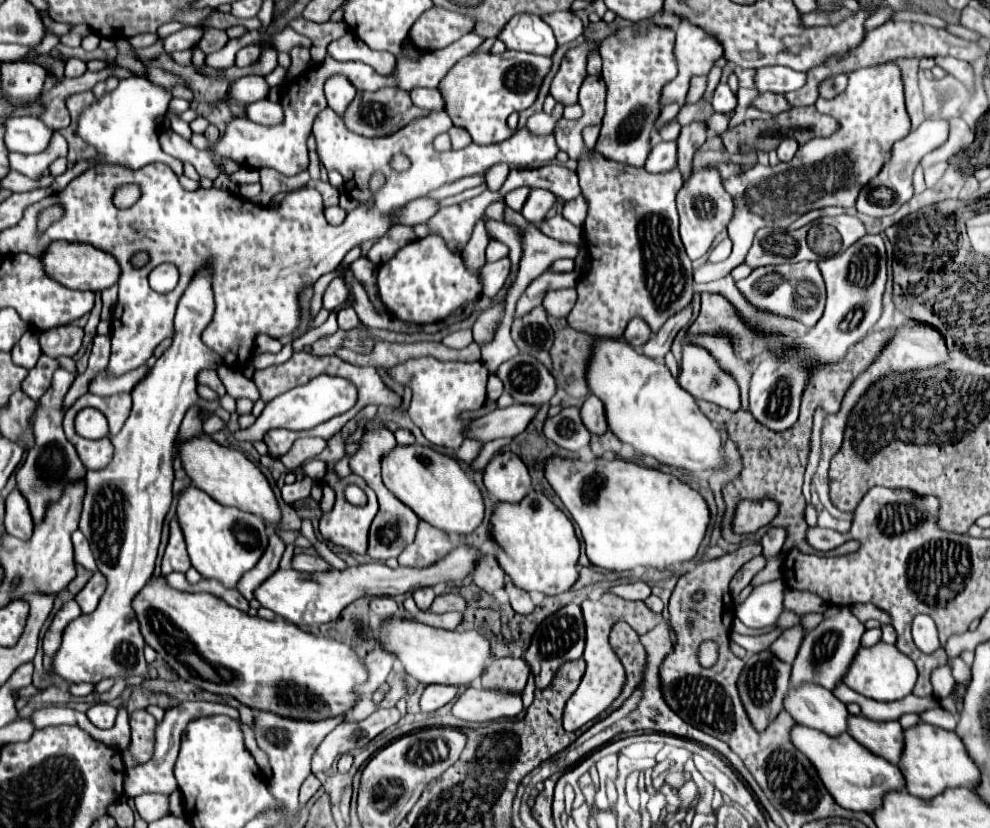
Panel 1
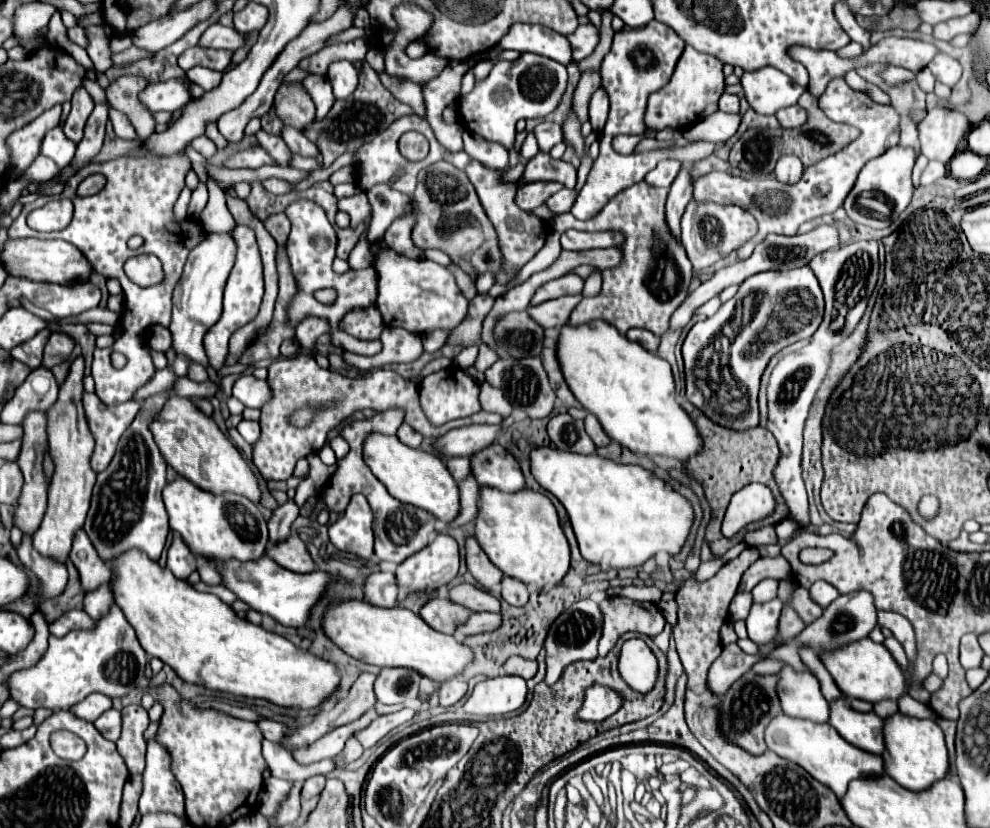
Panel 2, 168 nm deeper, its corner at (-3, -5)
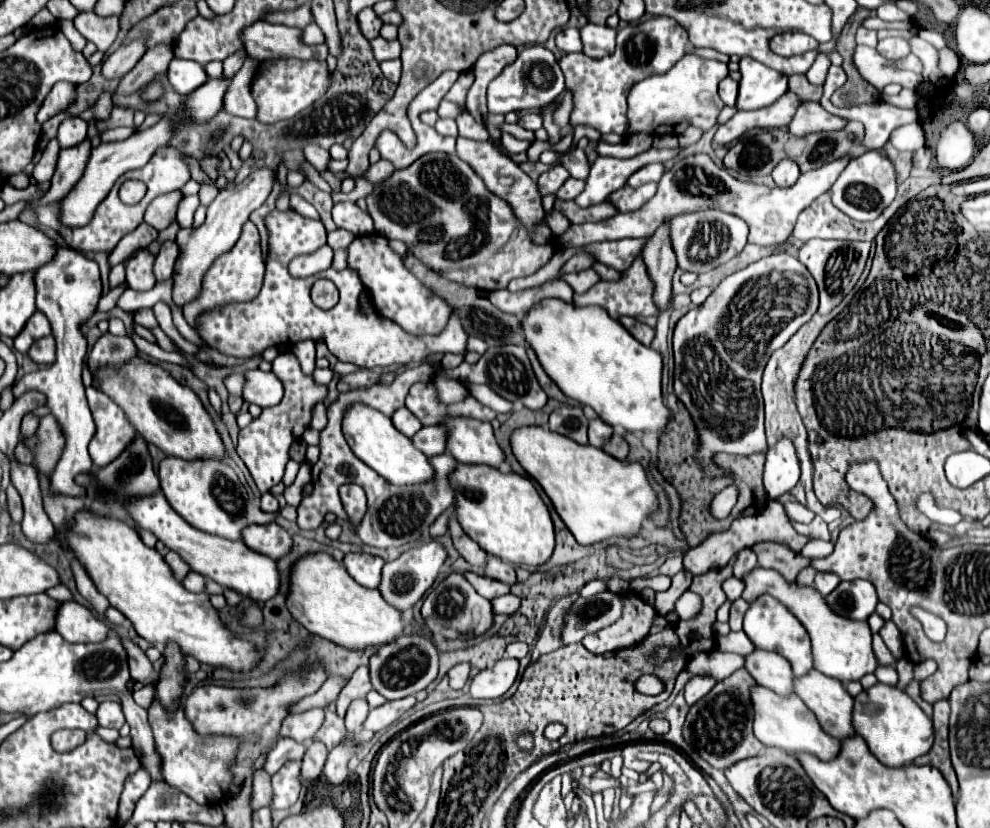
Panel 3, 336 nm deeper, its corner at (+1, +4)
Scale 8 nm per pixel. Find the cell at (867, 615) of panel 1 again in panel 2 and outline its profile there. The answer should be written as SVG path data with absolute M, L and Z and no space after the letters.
M878 611L878 625L892 631L892 635L902 643L908 661L916 658L916 639L913 627L908 619L894 611Z

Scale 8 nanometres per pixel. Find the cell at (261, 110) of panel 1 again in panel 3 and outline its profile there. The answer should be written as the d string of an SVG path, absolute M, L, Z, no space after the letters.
M310 144L310 146L304 148L304 156L306 156L306 160L308 160L318 172L326 172L326 170L328 170L328 164L330 164L330 160L332 160L328 150L318 148L318 146L314 146L314 144Z

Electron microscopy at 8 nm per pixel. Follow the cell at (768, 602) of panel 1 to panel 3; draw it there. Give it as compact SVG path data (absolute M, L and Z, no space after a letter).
M764 594L750 604L750 610L744 616L744 632L756 648L778 652L780 656L784 656L794 668L796 676L802 676L808 670L812 670L812 651L808 632L800 624L800 620L788 608L784 608L784 604L780 604L776 598Z

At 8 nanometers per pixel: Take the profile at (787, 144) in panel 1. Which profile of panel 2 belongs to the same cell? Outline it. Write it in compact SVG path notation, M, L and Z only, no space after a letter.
M786 155L786 157L778 159L774 175L782 183L796 183L802 177L802 171L804 171L802 161L798 157L794 157L794 155Z

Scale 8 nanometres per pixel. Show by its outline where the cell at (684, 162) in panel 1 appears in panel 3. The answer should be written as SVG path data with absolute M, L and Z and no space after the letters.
M668 224L650 236L642 258L650 280L654 280L654 302L658 302L658 308L662 312L672 300L672 276L676 270L676 256L670 248Z

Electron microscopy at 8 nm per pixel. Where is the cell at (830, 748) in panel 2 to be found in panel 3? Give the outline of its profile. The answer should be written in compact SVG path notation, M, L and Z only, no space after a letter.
M756 684L754 688L750 688L750 700L754 704L754 736L762 744L776 746L786 752L810 752L820 760L832 760L838 754L840 742L828 736L826 732L822 732L814 714L796 694L778 696L776 692Z

